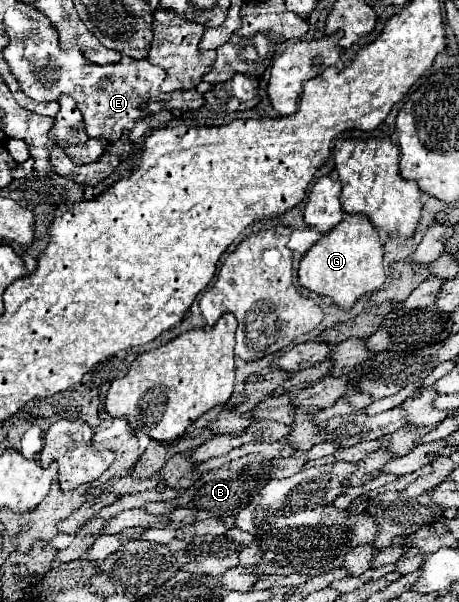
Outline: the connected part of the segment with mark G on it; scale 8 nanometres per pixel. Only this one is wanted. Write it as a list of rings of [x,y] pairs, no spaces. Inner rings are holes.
[[[344,215],[344,221],[326,233],[300,261],[298,283],[316,293],[330,297],[334,305],[348,311],[366,293],[382,287],[386,273],[382,267],[382,243],[378,231],[364,215]]]

